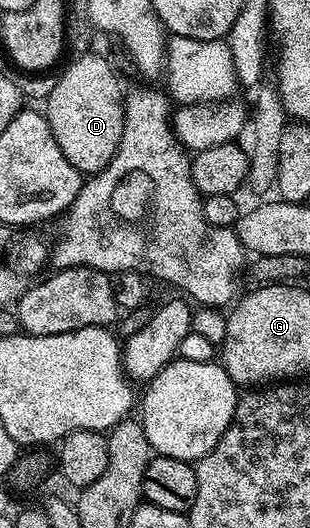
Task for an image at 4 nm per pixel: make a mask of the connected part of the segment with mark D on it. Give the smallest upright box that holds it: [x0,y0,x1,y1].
[43,55,125,174]

